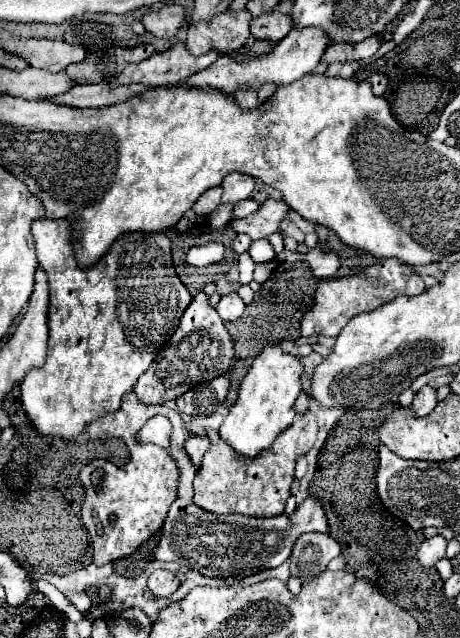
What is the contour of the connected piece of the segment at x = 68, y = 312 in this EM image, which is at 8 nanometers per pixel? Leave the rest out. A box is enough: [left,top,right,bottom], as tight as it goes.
[21,218,193,438]

